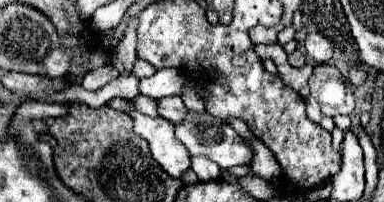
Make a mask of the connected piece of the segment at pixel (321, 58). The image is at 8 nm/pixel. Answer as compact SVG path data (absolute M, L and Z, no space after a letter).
M309 33L305 37L305 53L315 61L315 63L327 63L333 55L333 49L331 49L331 43L319 35L319 33Z

